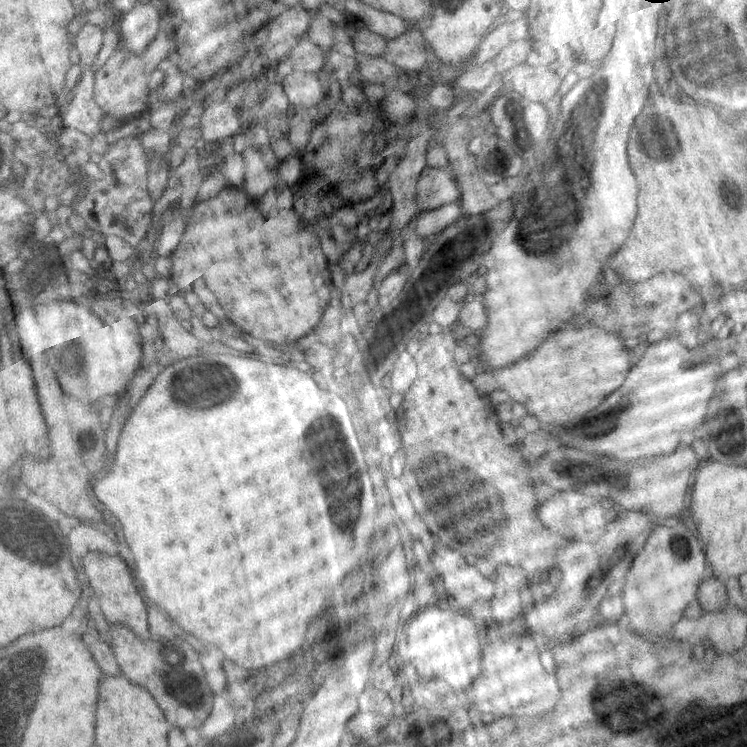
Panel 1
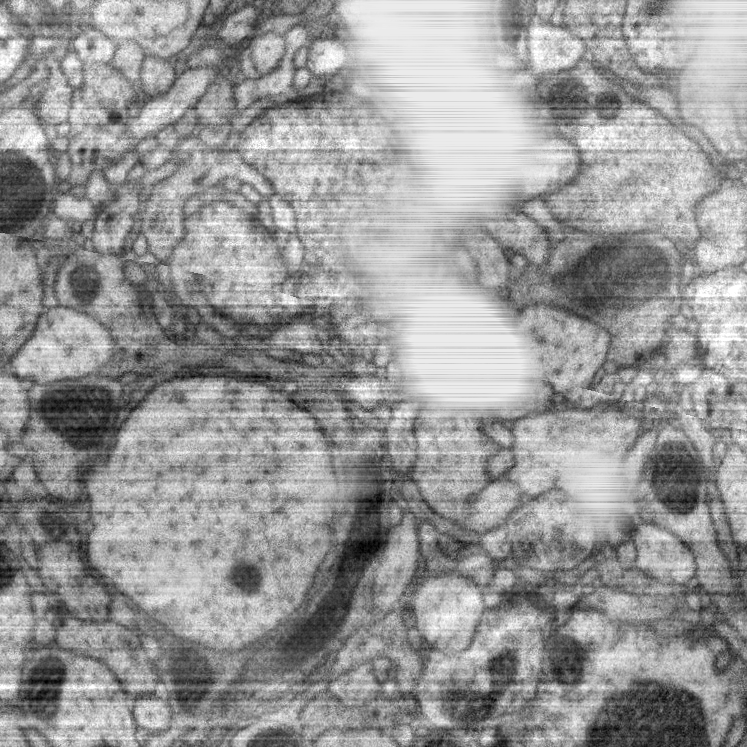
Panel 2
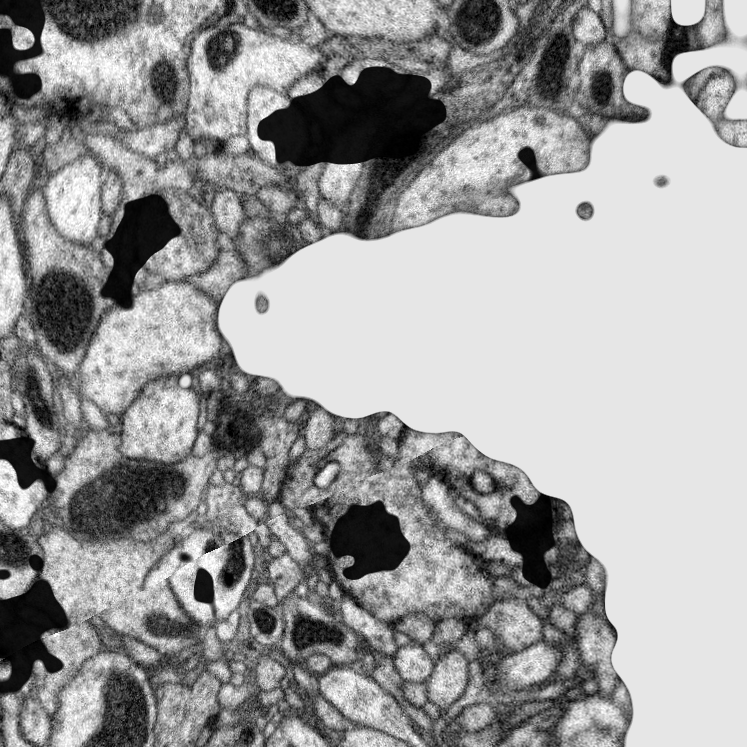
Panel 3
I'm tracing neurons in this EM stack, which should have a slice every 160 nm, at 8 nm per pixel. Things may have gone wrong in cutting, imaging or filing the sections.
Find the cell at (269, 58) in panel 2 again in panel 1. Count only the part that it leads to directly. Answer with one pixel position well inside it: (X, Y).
(308, 56)

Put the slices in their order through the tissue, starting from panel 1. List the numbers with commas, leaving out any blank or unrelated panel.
1, 3, 2

